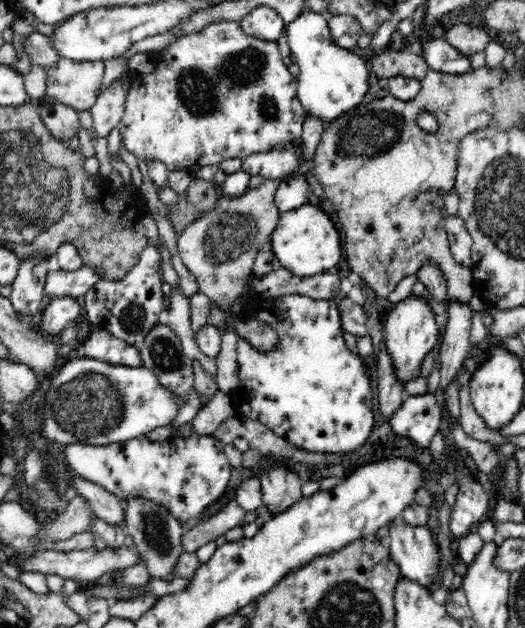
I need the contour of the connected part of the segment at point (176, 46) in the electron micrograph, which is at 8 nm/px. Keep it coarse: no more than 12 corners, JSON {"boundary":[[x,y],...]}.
{"boundary":[[277,41],[148,55],[115,133],[170,171],[302,141]]}

